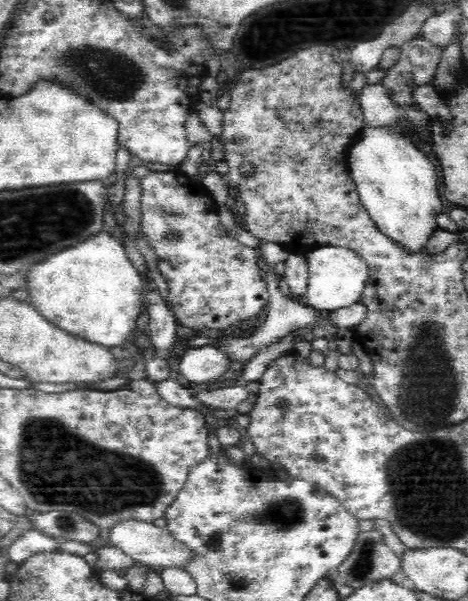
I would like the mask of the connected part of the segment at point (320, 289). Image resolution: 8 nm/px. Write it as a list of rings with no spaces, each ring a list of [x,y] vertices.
[[[321,245],[305,255],[309,273],[307,292],[302,297],[305,305],[327,313],[360,302],[361,293],[371,276],[368,262],[361,255],[350,248],[327,245]]]

